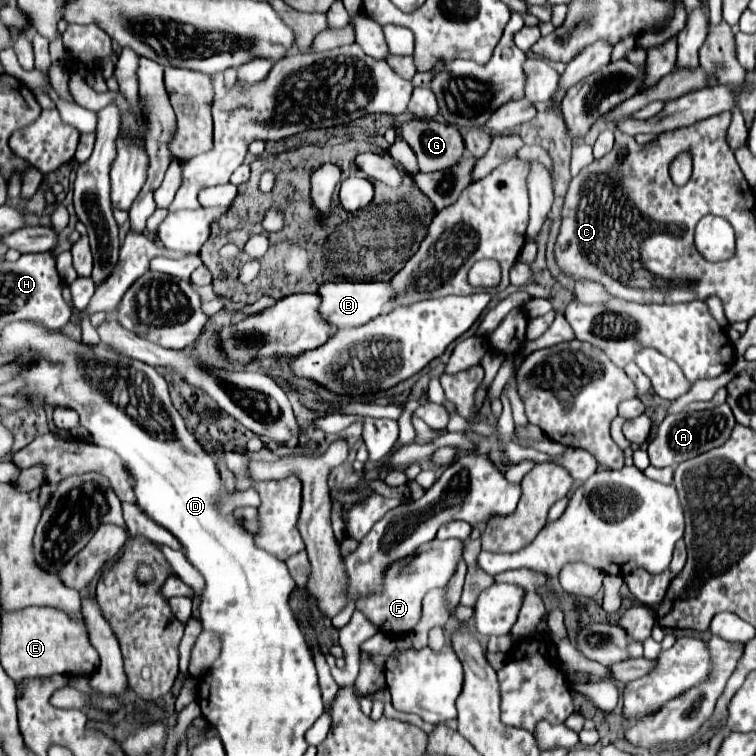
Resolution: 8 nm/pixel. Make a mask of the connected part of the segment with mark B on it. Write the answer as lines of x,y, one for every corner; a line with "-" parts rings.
329,282
319,288
319,294
323,296
321,302
321,316
335,324
337,328
357,328
379,314
387,310
387,306
393,302
397,292
393,290
391,282

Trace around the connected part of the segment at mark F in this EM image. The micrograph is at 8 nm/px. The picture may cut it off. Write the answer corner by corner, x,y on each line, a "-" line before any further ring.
431,540
431,542
423,544
413,558
407,558
389,568
383,594
361,598
361,602
357,602
357,608
373,624
381,626
389,636
399,638
401,634
409,632
419,622
423,596
433,588
445,586
449,582
449,578
455,574
457,564
463,560
463,546
465,544
461,540

